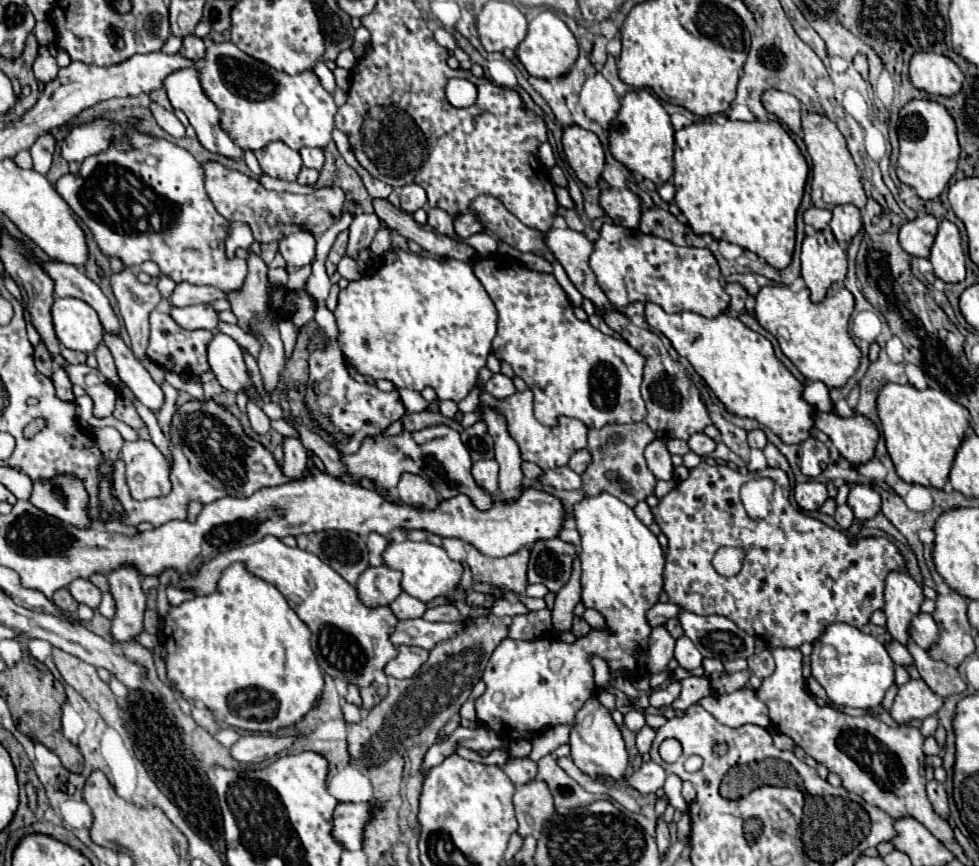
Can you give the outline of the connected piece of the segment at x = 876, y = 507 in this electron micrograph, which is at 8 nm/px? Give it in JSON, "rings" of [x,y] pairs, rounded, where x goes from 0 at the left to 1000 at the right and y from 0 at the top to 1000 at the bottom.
{"rings":[[[872,560],[866,569],[866,585],[872,590],[874,599],[887,602],[899,592],[899,572],[887,560]]]}

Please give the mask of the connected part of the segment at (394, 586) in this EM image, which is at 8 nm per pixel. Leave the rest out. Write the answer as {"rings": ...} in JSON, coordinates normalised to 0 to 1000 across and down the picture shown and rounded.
{"rings":[[[394,652],[388,655],[376,655],[366,673],[364,673],[366,692],[374,701],[390,701],[398,699],[409,685],[409,662],[402,657],[396,657]]]}

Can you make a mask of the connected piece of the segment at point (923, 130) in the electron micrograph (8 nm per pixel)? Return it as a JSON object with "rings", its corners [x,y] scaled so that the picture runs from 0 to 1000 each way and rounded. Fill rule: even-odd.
{"rings":[[[930,117],[919,126],[917,137],[919,158],[919,181],[915,202],[921,211],[936,218],[942,230],[956,230],[968,216],[972,202],[977,200],[981,167],[977,158],[977,144],[964,121],[956,117]]]}

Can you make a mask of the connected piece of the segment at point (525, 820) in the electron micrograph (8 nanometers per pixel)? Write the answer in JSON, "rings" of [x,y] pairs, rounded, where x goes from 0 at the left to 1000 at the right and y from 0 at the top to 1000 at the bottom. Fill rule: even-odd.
{"rings":[[[541,902],[525,916],[525,934],[529,946],[529,964],[539,967],[545,960],[552,960],[556,948],[566,939],[564,918],[556,902]]]}

